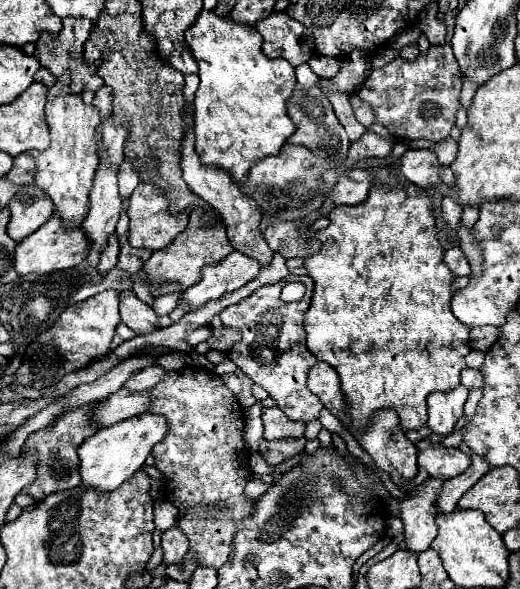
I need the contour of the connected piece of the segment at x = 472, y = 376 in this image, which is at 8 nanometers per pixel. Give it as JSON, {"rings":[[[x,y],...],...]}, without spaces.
{"rings":[[[462,370],[462,384],[468,388],[468,390],[476,390],[476,388],[482,388],[484,386],[484,378],[478,370]]]}

